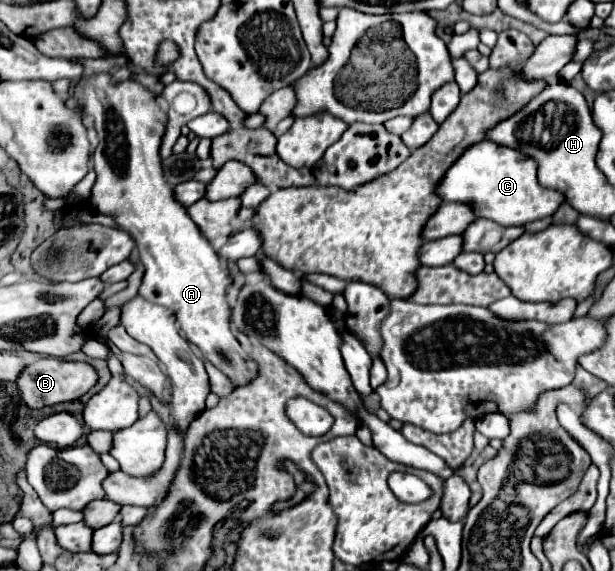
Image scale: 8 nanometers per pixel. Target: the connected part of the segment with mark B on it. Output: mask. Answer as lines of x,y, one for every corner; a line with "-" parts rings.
38,358
34,362
28,362
26,368
22,368
22,376
18,376
16,380
16,388
28,408
40,410
44,406
78,400
82,394
86,394
96,384
96,380
98,376
94,368
84,362
68,362
60,358

